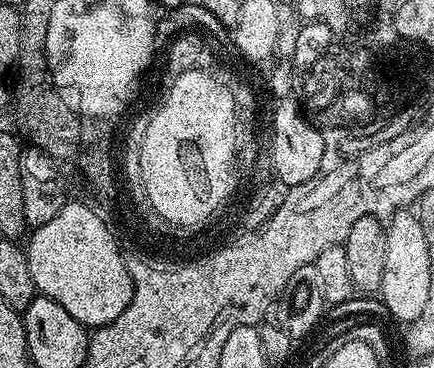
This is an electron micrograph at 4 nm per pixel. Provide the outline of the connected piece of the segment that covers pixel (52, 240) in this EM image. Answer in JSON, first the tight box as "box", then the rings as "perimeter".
{"box":[25,202,135,329],"perimeter":[[[86,202],[64,203],[53,221],[45,221],[45,225],[34,228],[30,235],[25,250],[38,294],[47,295],[69,309],[71,316],[88,329],[103,327],[125,313],[135,287],[131,284],[123,252]]]}

